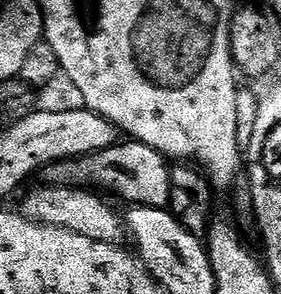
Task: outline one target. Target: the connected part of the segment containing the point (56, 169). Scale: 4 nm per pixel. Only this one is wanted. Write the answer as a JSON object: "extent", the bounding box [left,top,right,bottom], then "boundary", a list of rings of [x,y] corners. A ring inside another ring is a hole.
{"extent":[42,141,172,208],"boundary":[[[117,141],[105,151],[95,151],[80,159],[61,159],[58,163],[52,163],[44,168],[42,178],[48,185],[85,189],[93,187],[109,196],[117,195],[118,198],[125,199],[125,204],[128,205],[167,208],[170,201],[171,172],[172,167],[166,156],[150,149],[150,145],[135,141]]]}

